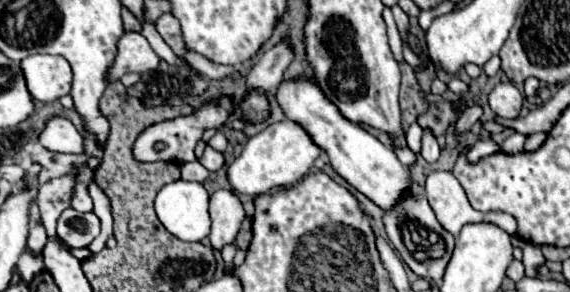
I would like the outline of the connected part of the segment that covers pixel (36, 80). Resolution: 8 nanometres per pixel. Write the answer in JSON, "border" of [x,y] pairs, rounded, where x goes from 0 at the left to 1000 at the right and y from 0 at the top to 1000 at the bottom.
{"border":[[[61,185],[37,212],[47,301],[61,342],[93,349],[125,315],[128,240],[111,192]]]}

